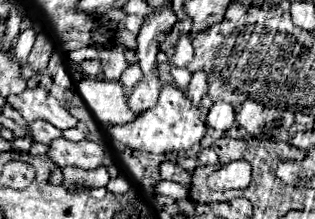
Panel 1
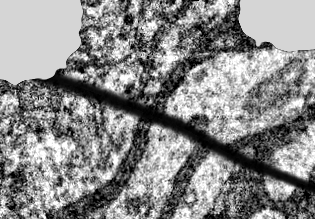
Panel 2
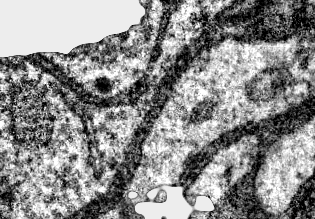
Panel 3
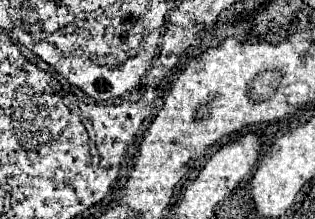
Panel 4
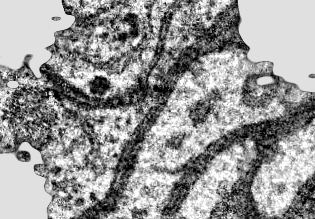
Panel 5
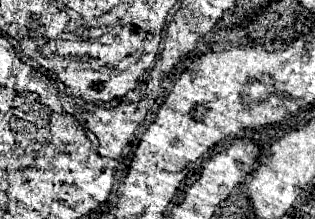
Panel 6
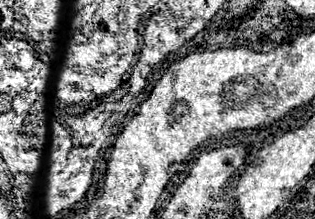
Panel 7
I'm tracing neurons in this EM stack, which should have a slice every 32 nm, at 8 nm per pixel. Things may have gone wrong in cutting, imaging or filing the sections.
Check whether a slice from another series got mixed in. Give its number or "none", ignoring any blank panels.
1

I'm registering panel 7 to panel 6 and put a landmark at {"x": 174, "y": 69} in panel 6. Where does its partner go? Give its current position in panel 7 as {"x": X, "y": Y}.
{"x": 155, "y": 68}

